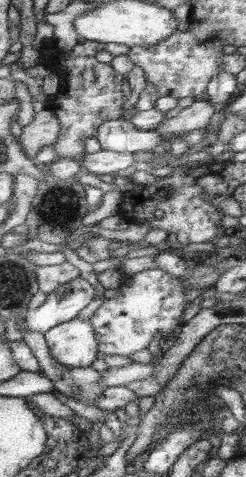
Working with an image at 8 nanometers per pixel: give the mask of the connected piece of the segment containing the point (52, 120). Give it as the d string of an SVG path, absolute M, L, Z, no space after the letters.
M52 109L34 114L33 120L22 128L18 140L29 157L35 157L45 146L51 146L58 138L61 123Z

